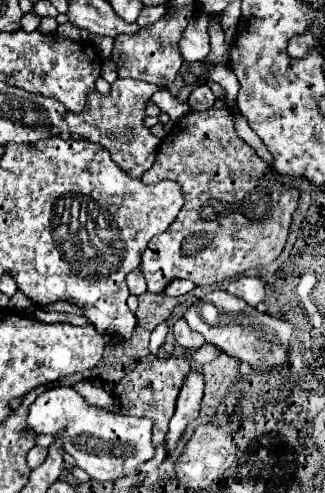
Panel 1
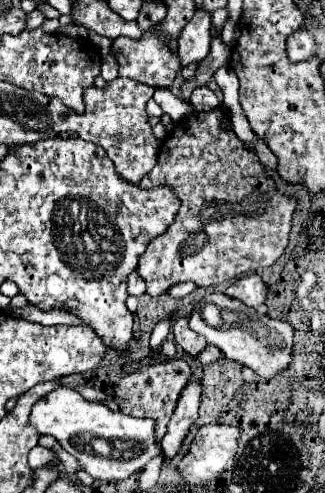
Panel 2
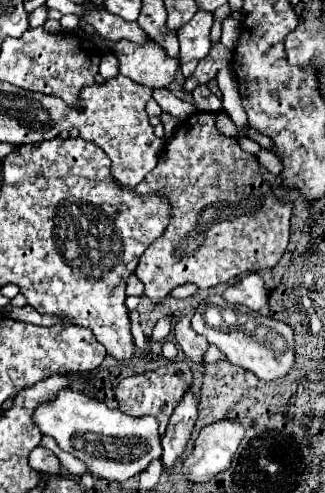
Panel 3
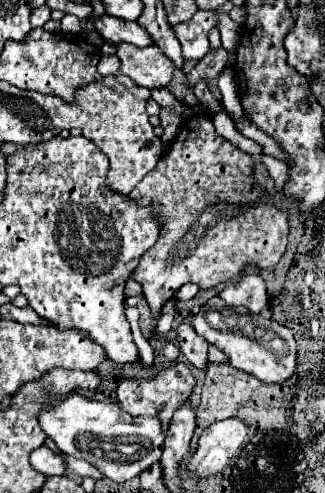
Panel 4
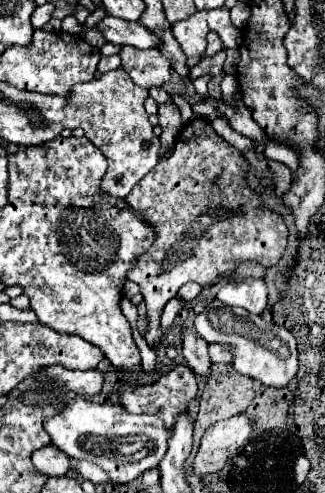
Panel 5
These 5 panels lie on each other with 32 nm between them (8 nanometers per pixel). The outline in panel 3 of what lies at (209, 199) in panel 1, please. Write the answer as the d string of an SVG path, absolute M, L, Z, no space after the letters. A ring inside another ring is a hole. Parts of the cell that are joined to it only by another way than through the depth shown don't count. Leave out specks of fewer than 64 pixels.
M194 112L176 126L172 138L166 140L160 160L154 170L150 170L144 180L136 186L136 192L152 192L152 180L156 180L154 190L164 192L174 204L172 220L164 234L148 246L144 256L140 256L136 276L144 282L144 294L158 302L170 294L172 288L180 284L195 283L200 289L207 289L230 282L246 272L258 272L262 268L272 268L284 254L288 246L288 230L292 216L292 202L282 202L274 196L272 186L264 180L260 164L254 154L240 148L240 142L232 136L224 136L216 128L216 112Z

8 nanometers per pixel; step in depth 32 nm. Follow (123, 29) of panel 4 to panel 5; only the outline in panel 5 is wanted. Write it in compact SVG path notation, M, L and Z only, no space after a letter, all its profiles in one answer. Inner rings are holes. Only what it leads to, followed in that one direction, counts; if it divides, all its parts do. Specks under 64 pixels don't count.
M104 16L98 22L98 30L112 44L130 44L134 48L158 48L160 40L146 30L140 22L126 22L114 16Z

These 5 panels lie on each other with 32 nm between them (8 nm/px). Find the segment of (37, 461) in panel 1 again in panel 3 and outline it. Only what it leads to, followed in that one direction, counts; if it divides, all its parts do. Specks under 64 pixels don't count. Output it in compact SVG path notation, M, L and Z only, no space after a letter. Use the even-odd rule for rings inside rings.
M36 446L36 448L30 452L30 466L32 466L34 470L60 474L60 460L58 460L48 448L42 448L42 446Z

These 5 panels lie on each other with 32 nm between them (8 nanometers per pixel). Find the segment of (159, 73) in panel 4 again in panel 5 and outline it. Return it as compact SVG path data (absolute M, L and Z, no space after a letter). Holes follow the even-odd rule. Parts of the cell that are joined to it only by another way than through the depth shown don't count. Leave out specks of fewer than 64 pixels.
M122 46L120 58L124 72L128 72L128 76L142 88L164 86L170 80L172 64L158 48L138 50L132 46Z

